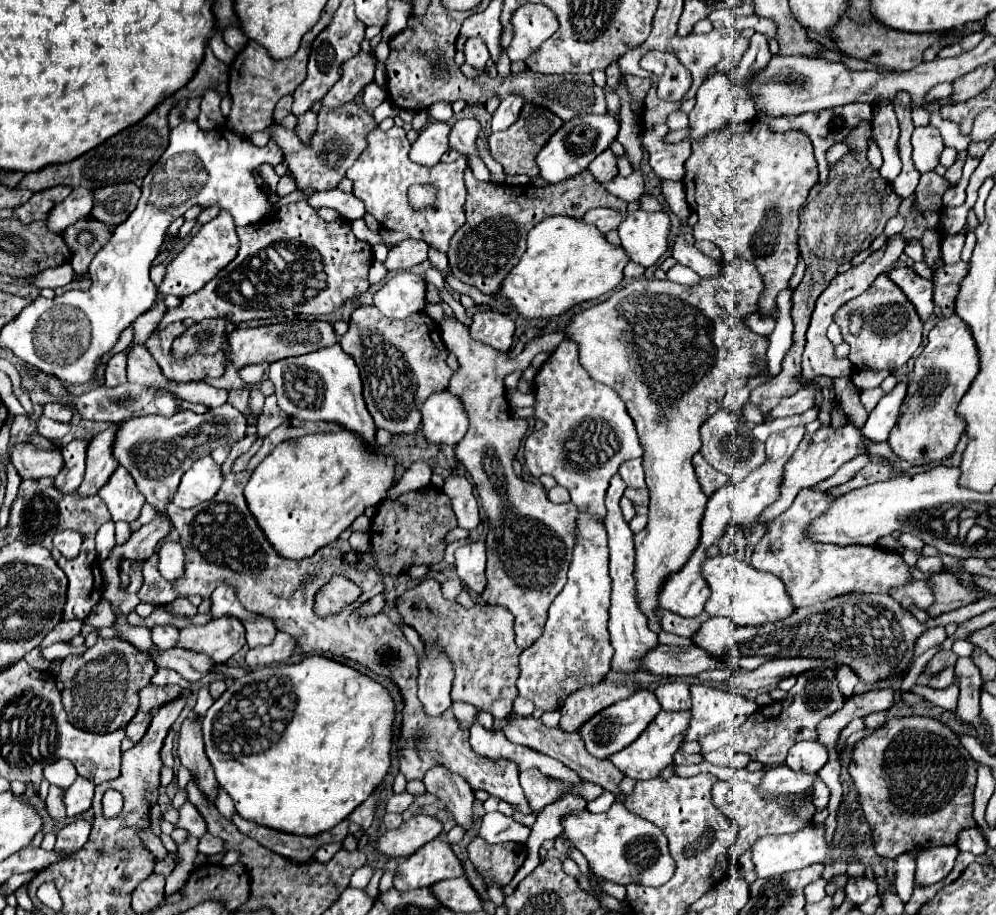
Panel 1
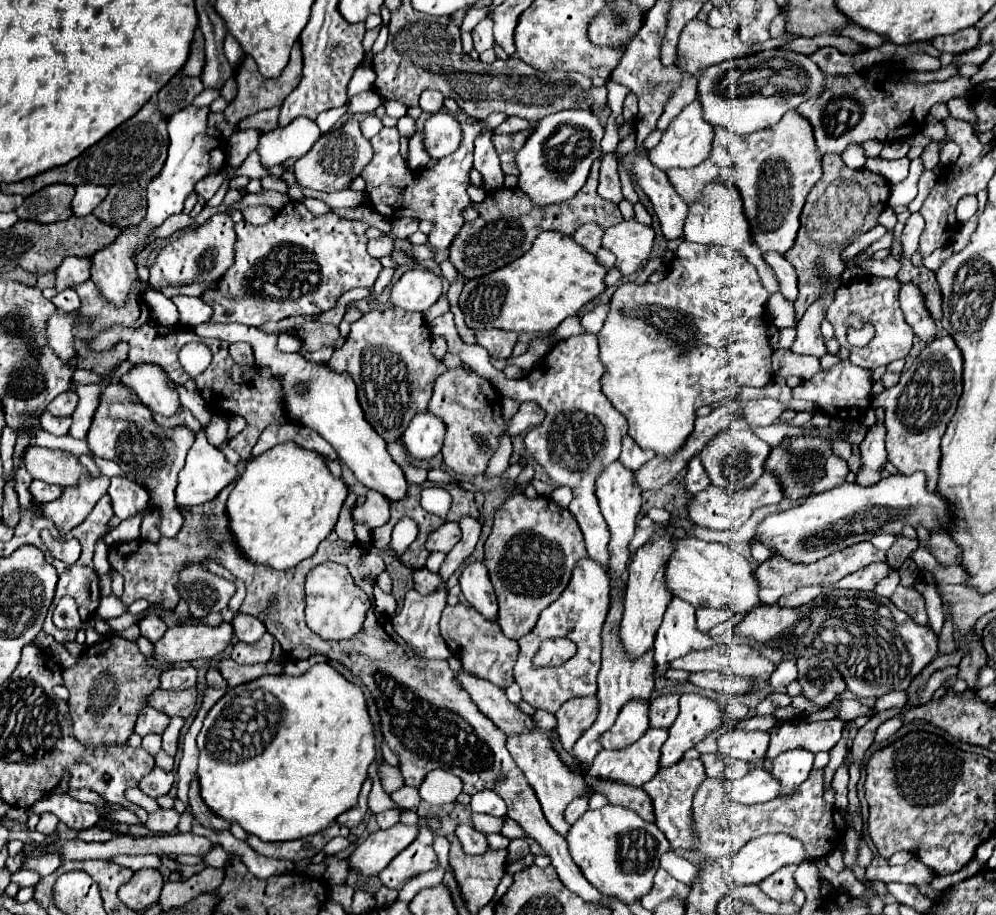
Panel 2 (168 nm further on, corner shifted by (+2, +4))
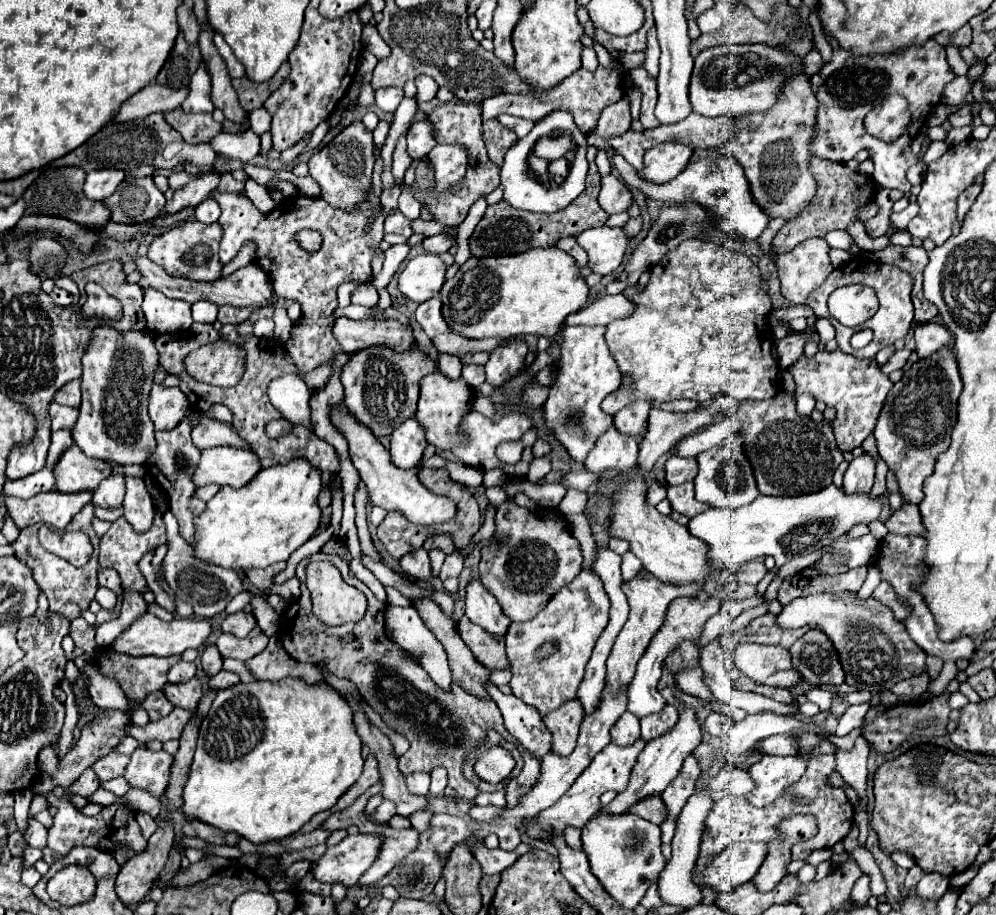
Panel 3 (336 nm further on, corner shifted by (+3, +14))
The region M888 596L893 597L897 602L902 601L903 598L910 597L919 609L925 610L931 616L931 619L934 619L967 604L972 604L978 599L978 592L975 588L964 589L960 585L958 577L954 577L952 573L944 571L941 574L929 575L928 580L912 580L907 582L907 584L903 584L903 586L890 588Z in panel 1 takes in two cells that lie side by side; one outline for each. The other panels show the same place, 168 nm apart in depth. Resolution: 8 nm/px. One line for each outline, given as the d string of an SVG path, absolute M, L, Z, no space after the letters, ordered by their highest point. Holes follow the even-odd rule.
M944 571L928 577L928 587L932 590L932 604L926 612L931 619L938 618L947 612L952 612L978 599L975 588L964 589L958 577Z
M912 580L903 586L890 588L888 596L893 597L897 602L910 597L914 604L923 611L926 611L932 604L932 590L928 587L928 580Z

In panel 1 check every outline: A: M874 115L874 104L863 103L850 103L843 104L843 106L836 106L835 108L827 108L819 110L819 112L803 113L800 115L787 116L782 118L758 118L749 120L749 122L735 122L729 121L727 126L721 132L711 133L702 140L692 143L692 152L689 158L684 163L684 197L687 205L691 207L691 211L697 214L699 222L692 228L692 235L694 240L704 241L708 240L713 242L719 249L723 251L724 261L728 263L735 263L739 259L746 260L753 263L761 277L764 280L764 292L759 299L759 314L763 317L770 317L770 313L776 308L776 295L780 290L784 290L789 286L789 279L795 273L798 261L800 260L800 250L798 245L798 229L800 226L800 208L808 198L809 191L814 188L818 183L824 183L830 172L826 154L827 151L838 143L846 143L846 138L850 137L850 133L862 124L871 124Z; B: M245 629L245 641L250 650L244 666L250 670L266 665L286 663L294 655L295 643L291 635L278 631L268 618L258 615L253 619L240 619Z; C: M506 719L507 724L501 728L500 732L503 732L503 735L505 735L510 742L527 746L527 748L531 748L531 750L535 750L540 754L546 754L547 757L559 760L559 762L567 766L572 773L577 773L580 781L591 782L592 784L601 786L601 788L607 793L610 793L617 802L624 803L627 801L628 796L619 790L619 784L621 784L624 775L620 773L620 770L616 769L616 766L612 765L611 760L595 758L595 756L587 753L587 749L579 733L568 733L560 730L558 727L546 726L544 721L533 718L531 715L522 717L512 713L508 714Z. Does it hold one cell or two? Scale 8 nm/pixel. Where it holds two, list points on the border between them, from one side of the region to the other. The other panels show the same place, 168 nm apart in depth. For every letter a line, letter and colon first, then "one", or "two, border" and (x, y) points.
A: two, border (763, 118), (775, 130), (798, 129), (806, 135), (813, 149), (818, 182)
B: two, border (278, 631), (267, 644), (250, 648)
C: one

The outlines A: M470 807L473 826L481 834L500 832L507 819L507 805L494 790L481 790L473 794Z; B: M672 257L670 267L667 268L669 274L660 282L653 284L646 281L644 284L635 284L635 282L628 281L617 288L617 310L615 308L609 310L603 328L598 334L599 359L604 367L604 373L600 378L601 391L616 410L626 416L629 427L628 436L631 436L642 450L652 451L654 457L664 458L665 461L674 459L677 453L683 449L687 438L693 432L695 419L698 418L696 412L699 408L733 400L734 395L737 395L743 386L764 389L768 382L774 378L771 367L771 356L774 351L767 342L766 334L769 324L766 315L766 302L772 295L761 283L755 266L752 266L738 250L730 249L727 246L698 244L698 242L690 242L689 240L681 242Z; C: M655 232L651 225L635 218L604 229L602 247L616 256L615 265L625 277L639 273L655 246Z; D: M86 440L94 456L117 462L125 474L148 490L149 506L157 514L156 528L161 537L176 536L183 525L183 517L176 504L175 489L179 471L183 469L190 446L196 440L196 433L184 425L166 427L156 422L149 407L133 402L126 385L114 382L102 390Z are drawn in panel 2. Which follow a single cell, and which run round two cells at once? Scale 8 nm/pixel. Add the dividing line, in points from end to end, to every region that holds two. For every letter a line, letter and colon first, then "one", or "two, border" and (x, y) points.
A: two, border (473, 813), (481, 811), (506, 818)
B: one
C: one
D: one

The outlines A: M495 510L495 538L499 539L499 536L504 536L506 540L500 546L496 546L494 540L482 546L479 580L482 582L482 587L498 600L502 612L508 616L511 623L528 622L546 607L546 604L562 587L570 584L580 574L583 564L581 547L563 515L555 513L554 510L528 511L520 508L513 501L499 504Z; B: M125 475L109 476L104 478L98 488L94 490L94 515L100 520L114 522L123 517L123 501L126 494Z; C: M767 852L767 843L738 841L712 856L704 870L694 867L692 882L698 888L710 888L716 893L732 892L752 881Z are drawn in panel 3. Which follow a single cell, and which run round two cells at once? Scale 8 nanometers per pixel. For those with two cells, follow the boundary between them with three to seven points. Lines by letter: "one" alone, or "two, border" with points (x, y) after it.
A: one
B: two, border (93, 504), (109, 509), (122, 505)
C: one

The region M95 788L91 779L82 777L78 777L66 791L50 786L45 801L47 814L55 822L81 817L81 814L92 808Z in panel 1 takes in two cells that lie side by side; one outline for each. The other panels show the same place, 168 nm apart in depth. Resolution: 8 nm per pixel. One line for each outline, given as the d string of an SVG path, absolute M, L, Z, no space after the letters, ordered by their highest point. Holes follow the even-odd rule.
M78 777L68 790L64 791L62 801L67 821L81 817L81 814L92 808L95 785L91 779Z
M57 786L49 787L45 801L47 814L49 814L50 818L55 820L55 822L67 821L67 815L62 801L63 796L64 790L61 790L61 788L57 788Z

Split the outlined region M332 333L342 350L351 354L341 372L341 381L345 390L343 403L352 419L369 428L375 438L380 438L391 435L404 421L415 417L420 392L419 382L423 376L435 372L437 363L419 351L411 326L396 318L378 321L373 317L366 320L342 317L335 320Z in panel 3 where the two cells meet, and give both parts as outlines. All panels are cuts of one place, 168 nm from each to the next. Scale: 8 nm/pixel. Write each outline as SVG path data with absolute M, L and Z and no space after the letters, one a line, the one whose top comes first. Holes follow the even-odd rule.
M373 317L366 320L337 318L332 333L342 350L351 355L356 351L377 346L401 353L417 345L411 326L396 318L384 321L375 320Z
M417 345L401 353L380 346L356 351L349 356L348 363L341 372L341 381L345 390L343 403L348 413L352 415L352 419L369 428L375 438L391 435L404 421L415 417L420 392L419 382L423 376L435 372L436 368L435 360L421 353Z

